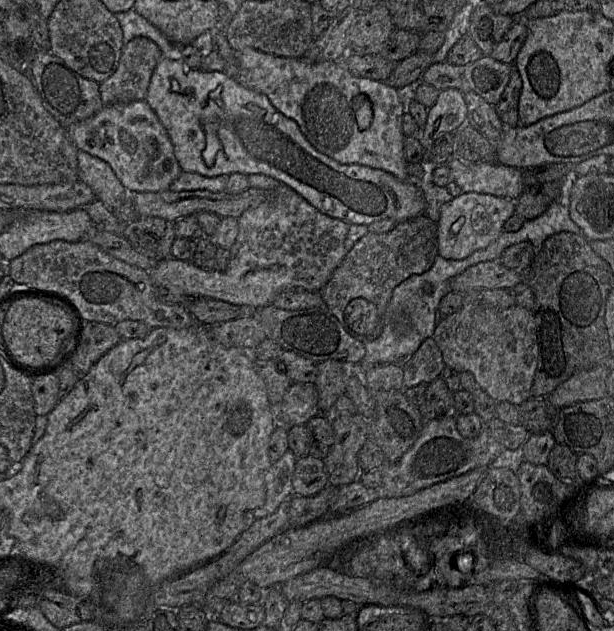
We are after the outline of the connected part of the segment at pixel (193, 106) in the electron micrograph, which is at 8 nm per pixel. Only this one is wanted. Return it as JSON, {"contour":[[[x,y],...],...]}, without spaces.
{"contour":[[[163,58],[152,74],[145,102],[166,129],[183,172],[198,173],[205,177],[232,173],[248,176],[264,174],[295,190],[322,213],[348,224],[370,225],[385,218],[401,222],[425,213],[424,194],[416,182],[402,181],[383,170],[360,164],[340,164],[320,153],[307,140],[298,124],[279,112],[266,95],[223,72],[191,69],[182,60]]]}

